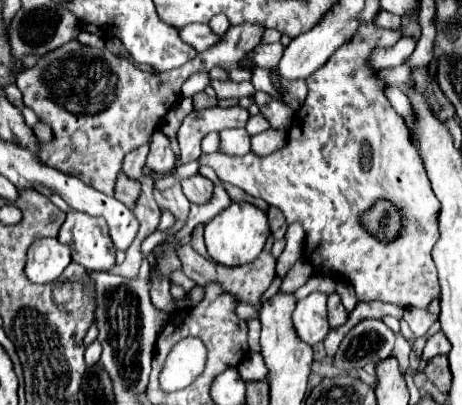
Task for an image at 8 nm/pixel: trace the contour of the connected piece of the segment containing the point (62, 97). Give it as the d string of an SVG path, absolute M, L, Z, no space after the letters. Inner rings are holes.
M250 23L230 27L216 47L198 53L180 69L152 73L150 79L148 71L138 69L132 61L122 59L108 49L98 51L86 47L76 39L46 53L36 67L22 71L16 79L24 105L54 131L54 141L42 145L40 161L62 173L76 175L106 195L114 195L116 175L122 169L124 157L150 141L168 109L178 101L182 83L192 73L210 71L214 67L226 69L232 81L248 81L250 73L240 69L238 61L260 43L262 31L264 27Z

